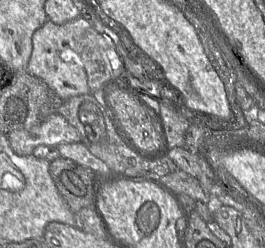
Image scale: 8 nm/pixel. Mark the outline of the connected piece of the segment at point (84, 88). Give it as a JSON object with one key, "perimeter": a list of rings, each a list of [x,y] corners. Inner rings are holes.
{"perimeter":[[[78,17],[63,25],[47,20],[32,36],[33,49],[26,71],[43,80],[51,92],[62,101],[90,93],[83,62],[75,51],[75,45],[90,27],[90,23],[83,17]]]}

